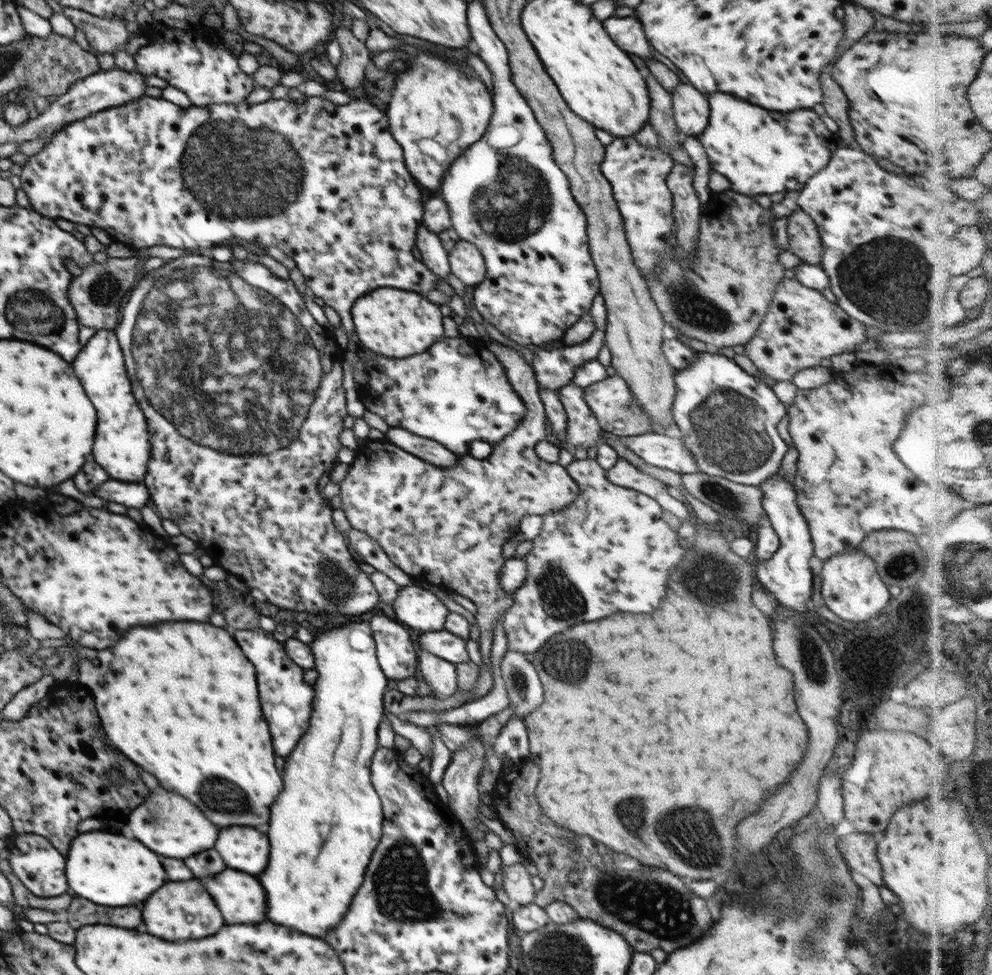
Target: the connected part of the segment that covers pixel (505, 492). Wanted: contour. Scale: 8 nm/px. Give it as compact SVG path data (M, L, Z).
M495 335L495 341L492 341L491 343L488 342L486 344L486 347L490 352L493 353L495 358L497 358L497 360L500 362L500 365L504 367L504 369L506 370L508 380L510 381L510 384L514 387L514 390L518 393L518 396L521 396L521 399L524 401L524 404L526 405L526 408L527 408L526 416L523 418L523 421L514 429L514 432L511 432L510 434L508 434L498 444L492 445L492 450L491 450L491 453L489 454L489 457L486 457L485 459L476 459L475 457L472 457L471 454L459 456L458 464L456 466L453 466L452 468L438 468L437 466L428 464L426 461L420 460L420 458L418 458L417 456L412 456L412 454L410 454L409 452L402 450L402 448L398 448L398 446L396 446L394 443L390 443L388 440L383 439L380 441L376 441L376 440L367 439L367 441L363 443L362 446L359 446L358 449L356 449L357 453L356 453L354 461L349 466L348 472L346 473L346 479L342 480L342 482L339 484L340 492L338 496L340 496L340 500L342 500L341 509L344 511L344 514L346 515L348 522L350 522L351 527L355 528L356 530L360 530L360 532L365 532L368 536L370 536L370 538L373 538L382 547L382 550L390 557L390 560L392 561L392 563L395 566L398 566L398 568L402 569L402 572L406 572L406 574L408 574L408 576L412 577L414 580L427 583L430 586L434 585L446 592L452 592L454 594L458 594L465 598L468 598L468 600L472 601L476 605L476 607L478 608L478 612L475 618L477 619L477 626L481 631L480 638L477 642L479 643L480 654L482 658L482 665L491 666L490 665L490 649L493 643L492 636L494 636L494 625L496 623L503 622L503 618L504 618L504 615L506 614L507 608L510 608L510 606L512 606L512 602L514 602L513 592L504 591L504 589L500 587L500 570L502 570L502 566L504 565L504 561L505 561L504 557L502 557L502 545L508 542L509 534L516 527L519 526L520 520L523 516L526 516L528 514L538 514L542 516L542 515L545 515L547 512L563 509L564 507L567 507L567 503L569 503L571 500L574 500L576 496L578 496L579 490L578 490L578 485L576 484L576 482L574 482L574 480L571 479L571 476L568 474L568 471L565 469L564 466L561 466L559 463L551 463L551 462L542 460L536 454L535 446L538 444L538 442L540 442L541 440L545 440L546 438L547 416L545 415L545 406L543 405L542 399L540 398L540 395L539 395L539 384L537 383L537 380L534 378L534 372L533 372L533 368L531 367L531 364L529 364L529 362L526 362L526 360L524 359L524 356L518 351L518 347L515 349L513 345L503 340L501 343L501 339L499 338L498 338L498 343L497 343L496 335Z

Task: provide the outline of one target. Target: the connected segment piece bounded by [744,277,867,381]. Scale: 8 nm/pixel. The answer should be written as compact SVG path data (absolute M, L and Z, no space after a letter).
M784 277L775 288L771 305L764 315L756 334L745 345L745 355L752 360L759 371L777 381L790 381L800 370L820 366L823 358L842 352L853 352L866 340L866 325L846 314L837 303L828 301L820 291L808 288L798 279Z

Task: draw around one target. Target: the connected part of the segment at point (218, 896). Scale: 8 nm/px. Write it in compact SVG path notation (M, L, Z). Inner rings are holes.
M226 868L216 878L204 880L204 886L214 896L226 924L252 924L266 918L266 892L254 876Z

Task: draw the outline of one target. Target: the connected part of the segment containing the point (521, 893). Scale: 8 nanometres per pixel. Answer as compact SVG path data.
M516 863L502 867L503 870L503 888L512 901L526 906L534 903L537 892L534 890L531 875L524 867L523 863Z

